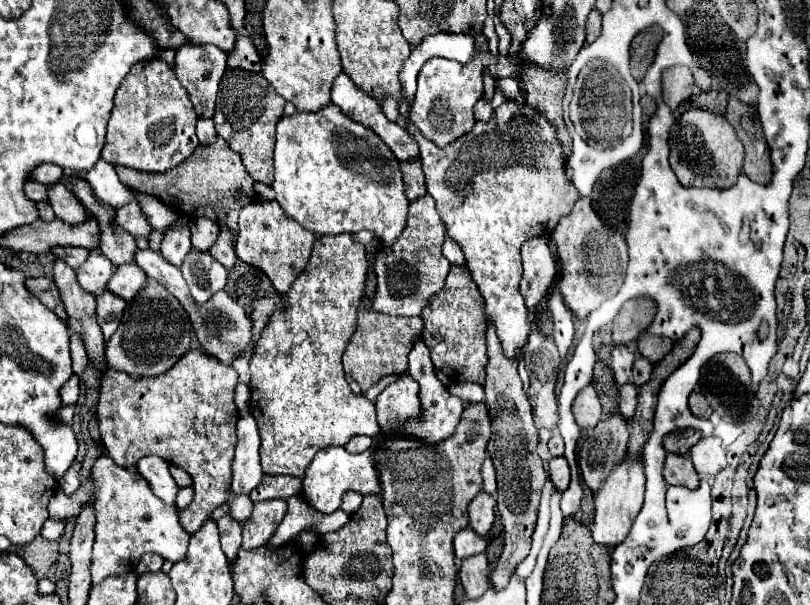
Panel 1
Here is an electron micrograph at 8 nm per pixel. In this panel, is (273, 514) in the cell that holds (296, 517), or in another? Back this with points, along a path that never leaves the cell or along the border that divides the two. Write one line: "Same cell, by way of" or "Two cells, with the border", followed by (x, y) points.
Two cells, with the border (268, 546), (268, 543), (270, 542), (272, 535), (276, 533), (278, 527), (280, 526), (280, 523), (284, 520), (284, 517), (288, 512), (287, 500)

